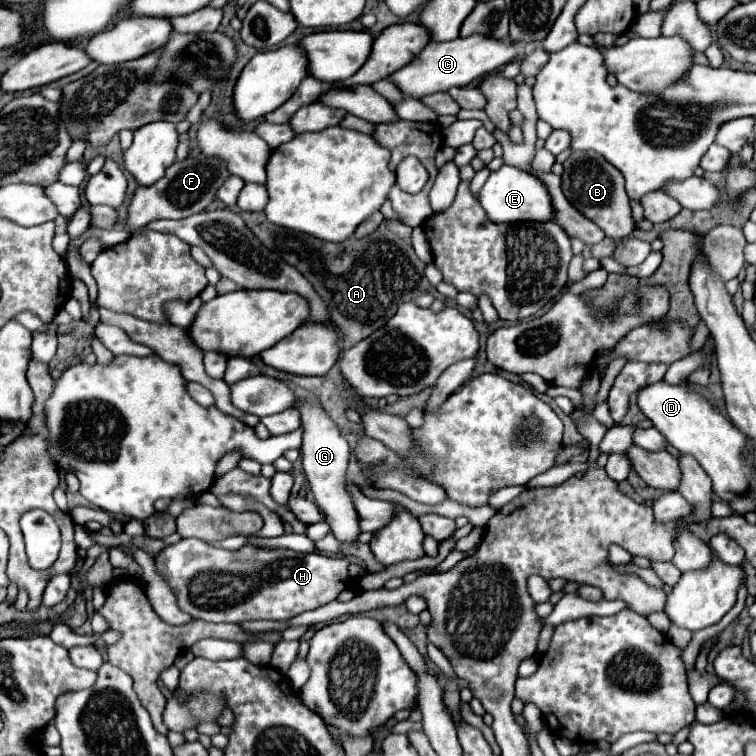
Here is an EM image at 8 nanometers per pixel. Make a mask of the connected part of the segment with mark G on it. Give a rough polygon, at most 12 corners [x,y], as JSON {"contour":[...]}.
{"contour":[[300,405],[302,465],[334,537],[356,541],[348,443],[316,405]]}

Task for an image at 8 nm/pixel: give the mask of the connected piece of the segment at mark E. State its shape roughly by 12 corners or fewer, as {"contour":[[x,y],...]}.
{"contour":[[502,165],[480,191],[494,223],[554,221],[532,173]]}

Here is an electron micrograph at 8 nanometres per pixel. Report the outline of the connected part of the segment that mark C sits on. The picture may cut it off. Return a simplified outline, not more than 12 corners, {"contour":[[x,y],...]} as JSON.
{"contour":[[482,35],[428,43],[388,77],[422,99],[498,71],[518,47]]}

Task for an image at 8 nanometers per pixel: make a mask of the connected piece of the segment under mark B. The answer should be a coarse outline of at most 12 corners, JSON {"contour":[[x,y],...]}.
{"contour":[[572,151],[562,191],[606,237],[634,231],[624,177],[600,153]]}

